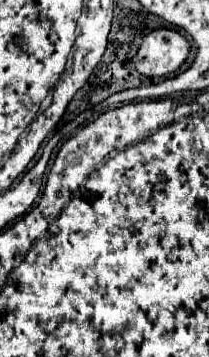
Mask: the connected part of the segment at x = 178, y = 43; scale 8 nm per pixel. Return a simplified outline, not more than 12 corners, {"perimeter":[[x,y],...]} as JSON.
{"perimeter":[[161,28],[145,36],[131,64],[143,76],[167,76],[189,44]]}

